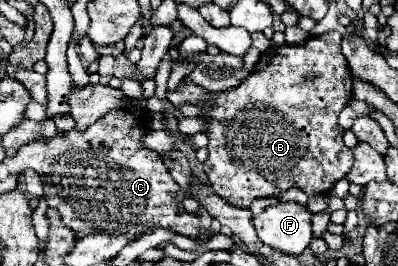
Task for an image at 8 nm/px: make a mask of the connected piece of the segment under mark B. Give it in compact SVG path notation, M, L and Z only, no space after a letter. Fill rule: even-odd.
M326 32L298 46L272 46L260 56L246 82L198 104L200 108L210 108L202 112L208 118L208 160L204 162L204 172L218 196L238 208L248 208L256 198L280 196L288 188L300 188L308 196L328 192L350 172L354 154L342 142L344 130L338 126L338 114L352 100L352 76L342 56L340 40L340 32ZM306 74L314 74L316 78L306 80Z

